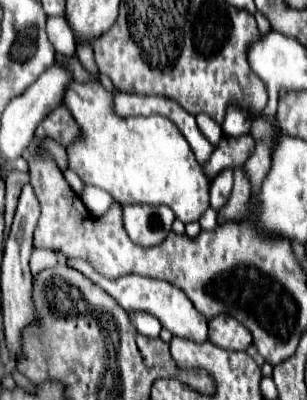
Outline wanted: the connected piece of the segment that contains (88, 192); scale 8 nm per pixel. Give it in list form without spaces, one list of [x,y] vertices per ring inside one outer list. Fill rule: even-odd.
[[[92,186],[84,188],[82,200],[84,200],[84,204],[86,204],[86,208],[88,208],[88,212],[92,216],[106,214],[106,210],[114,204],[114,200],[112,200],[112,196],[108,192],[104,192],[100,188],[92,188]]]

